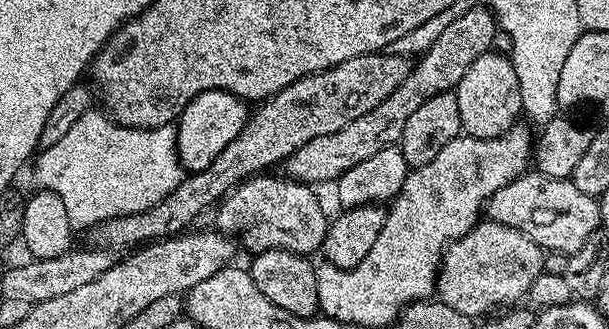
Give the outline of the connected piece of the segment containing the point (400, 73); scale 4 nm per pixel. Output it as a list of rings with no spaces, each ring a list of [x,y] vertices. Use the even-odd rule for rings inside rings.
[[[390,50],[370,52],[357,58],[349,58],[324,72],[302,76],[297,82],[285,86],[277,94],[267,97],[250,113],[244,128],[209,163],[207,169],[184,175],[174,190],[167,192],[149,210],[134,212],[128,216],[110,216],[99,224],[90,225],[90,243],[96,248],[132,249],[148,242],[177,236],[192,227],[191,224],[203,211],[214,209],[231,189],[253,176],[266,173],[275,163],[285,162],[305,142],[313,142],[321,134],[333,134],[353,118],[377,110],[401,82],[411,73],[412,61]]]

